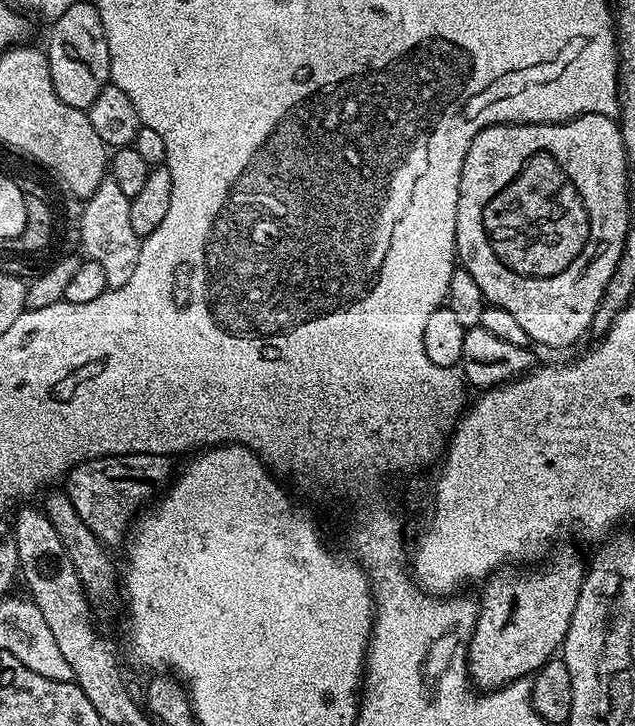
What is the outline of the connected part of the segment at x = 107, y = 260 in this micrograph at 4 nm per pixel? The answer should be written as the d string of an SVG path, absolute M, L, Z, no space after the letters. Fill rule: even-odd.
M106 178L83 203L87 213L84 217L84 236L80 242L83 255L102 266L109 288L126 286L134 274L134 266L138 266L138 250L142 239L130 227L130 198L122 194L118 182Z

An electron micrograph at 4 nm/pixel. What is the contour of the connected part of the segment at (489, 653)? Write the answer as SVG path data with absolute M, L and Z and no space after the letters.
M560 552L553 560L547 560L539 566L528 566L523 570L505 566L483 581L484 593L478 596L476 629L472 632L472 641L468 643L468 674L477 689L504 688L515 680L531 677L563 649L566 630L570 630L570 618L574 618L574 606L578 606L586 564L580 561L576 552Z

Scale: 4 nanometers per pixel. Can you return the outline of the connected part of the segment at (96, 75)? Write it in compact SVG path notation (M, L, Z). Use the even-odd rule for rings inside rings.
M81 2L78 6L70 6L70 10L62 10L57 20L51 21L48 32L48 65L50 66L50 78L54 86L54 94L66 102L66 106L74 106L87 110L102 94L102 90L110 82L110 50L106 42L106 34L102 30L102 18L96 9L95 3Z

